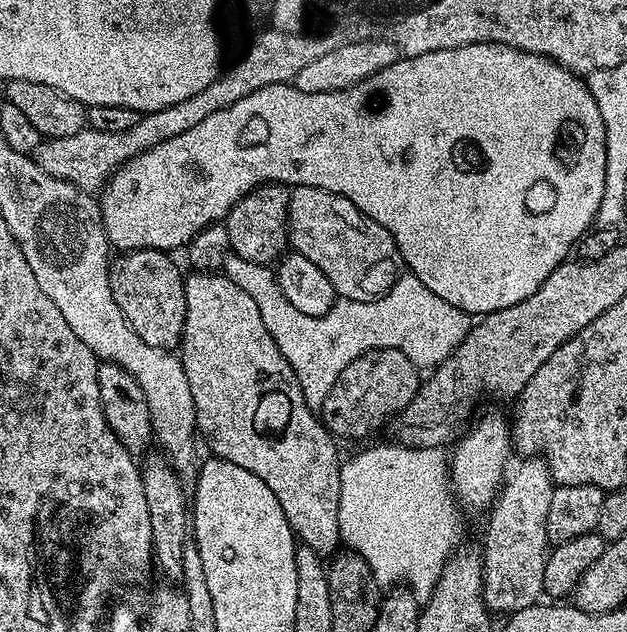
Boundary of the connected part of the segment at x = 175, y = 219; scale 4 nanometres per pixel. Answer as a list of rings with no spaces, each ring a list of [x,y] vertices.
[[[488,41],[451,47],[447,51],[431,51],[414,57],[402,56],[395,63],[383,67],[383,71],[375,71],[375,75],[346,89],[308,93],[299,91],[293,83],[263,87],[247,95],[247,99],[239,99],[239,103],[231,103],[231,107],[223,107],[215,111],[215,115],[207,115],[203,123],[195,123],[195,127],[183,131],[183,135],[175,135],[175,139],[167,139],[135,155],[126,165],[115,170],[113,176],[105,182],[99,193],[99,204],[101,222],[114,250],[174,251],[180,245],[181,248],[188,246],[189,240],[199,231],[203,231],[203,227],[224,222],[229,209],[235,207],[239,199],[248,197],[250,191],[260,185],[272,183],[290,187],[319,187],[323,191],[331,191],[335,195],[351,199],[351,203],[355,203],[355,207],[359,207],[363,215],[387,227],[387,231],[391,231],[391,239],[395,239],[395,247],[399,247],[404,268],[414,273],[419,283],[423,283],[423,287],[435,291],[439,299],[447,299],[451,307],[459,307],[464,313],[484,315],[503,307],[511,307],[535,295],[547,275],[551,275],[551,271],[555,271],[555,267],[559,267],[574,252],[577,242],[594,228],[599,202],[603,200],[606,175],[605,124],[588,84],[578,74],[563,68],[550,57],[540,57],[510,45]]]

